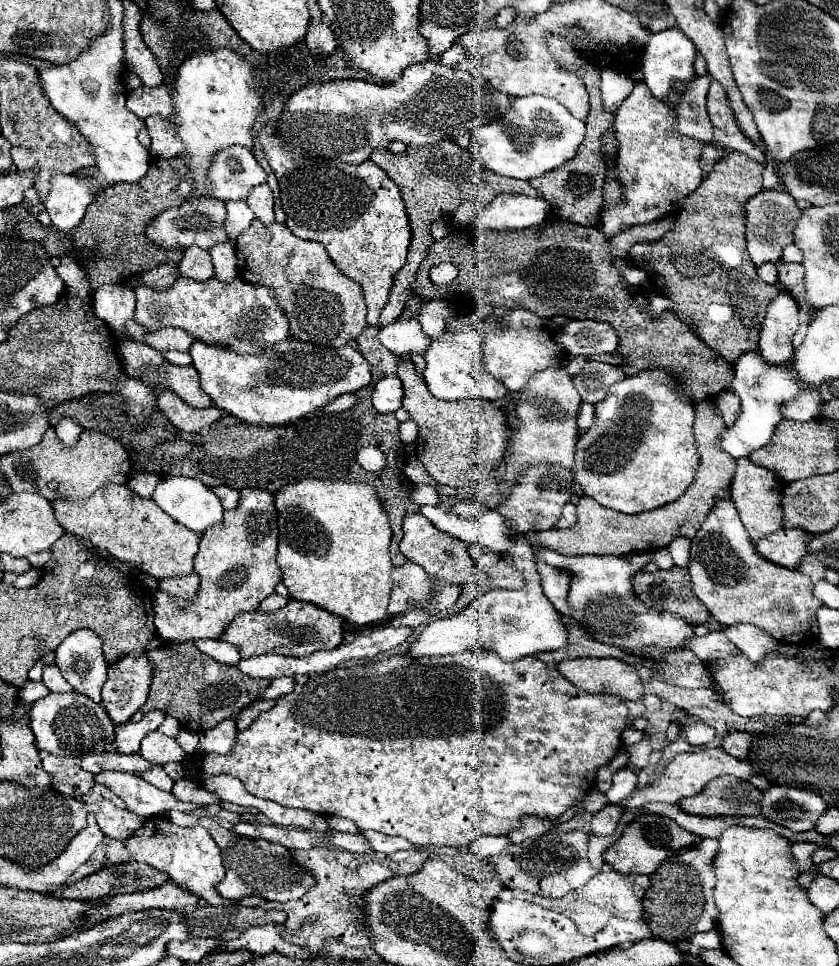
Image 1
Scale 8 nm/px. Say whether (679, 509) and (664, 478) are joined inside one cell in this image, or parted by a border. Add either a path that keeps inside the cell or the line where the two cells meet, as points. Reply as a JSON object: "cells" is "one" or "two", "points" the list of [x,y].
{"cells":"two","points":[[638,514],[661,508],[681,498],[682,494],[686,493],[690,484],[694,481],[699,466],[699,459]]}

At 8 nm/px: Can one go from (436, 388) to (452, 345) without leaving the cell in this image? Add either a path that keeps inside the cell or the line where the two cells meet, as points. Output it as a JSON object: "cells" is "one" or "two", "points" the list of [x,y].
{"cells":"one","points":[[435,377]]}

